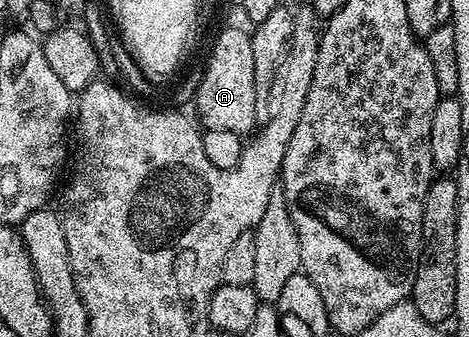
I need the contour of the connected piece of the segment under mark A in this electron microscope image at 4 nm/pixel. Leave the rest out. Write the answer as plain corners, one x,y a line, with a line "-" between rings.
238,30
222,34
220,42
209,51
205,73
202,76
205,85
200,85
195,90
198,114
196,117
199,122
201,117
200,125
205,130
222,130
245,136
258,125
254,68
251,34
241,34

